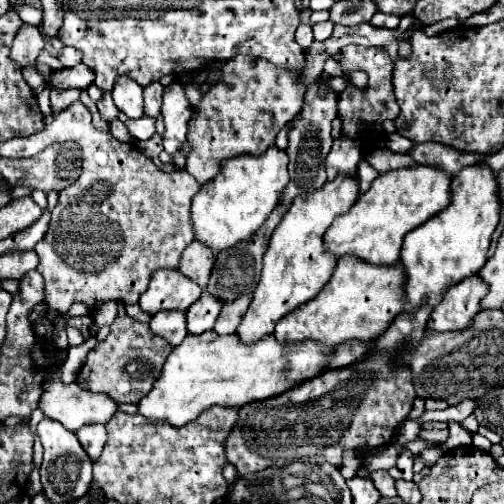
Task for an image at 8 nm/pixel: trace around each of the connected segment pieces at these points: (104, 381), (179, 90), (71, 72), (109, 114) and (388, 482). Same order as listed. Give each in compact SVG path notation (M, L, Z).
M118 302L118 316L110 324L110 334L88 354L88 360L78 374L78 384L90 392L108 394L116 404L138 404L140 398L152 390L152 384L160 376L162 366L172 350L172 344L156 336L148 324L132 320L124 310L124 302Z
M174 82L164 88L164 104L162 104L162 116L164 116L164 150L172 156L172 164L178 170L186 168L186 156L180 152L186 144L186 132L188 132L188 116L192 116L192 106L184 96L184 86L180 82Z
M78 64L72 68L64 68L54 72L52 76L52 86L54 88L78 88L78 90L86 90L90 84L94 82L94 70L88 68L86 64Z
M104 92L102 94L102 98L98 100L98 110L100 110L102 120L106 120L106 122L112 122L118 116L118 108L116 108L110 92Z
M376 470L370 474L370 478L374 480L374 484L382 496L396 496L396 488L394 488L396 480L386 470Z

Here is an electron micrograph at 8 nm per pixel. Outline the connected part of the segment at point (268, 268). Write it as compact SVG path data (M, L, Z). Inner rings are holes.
M338 174L334 180L324 182L322 188L308 192L302 198L298 196L290 204L288 212L284 214L284 218L280 220L270 238L268 250L264 254L264 268L260 282L256 286L250 308L244 314L236 332L246 344L266 334L272 334L276 322L282 316L286 316L300 304L312 300L332 278L338 258L324 248L324 232L330 228L336 216L352 208L352 204L358 200L358 192L360 186L356 174L354 176Z

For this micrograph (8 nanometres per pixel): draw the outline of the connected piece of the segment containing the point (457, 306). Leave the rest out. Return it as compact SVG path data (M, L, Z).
M480 274L468 276L448 288L444 300L434 308L428 328L438 332L464 330L472 322L472 318L480 312L480 300L488 294L488 284L480 278Z

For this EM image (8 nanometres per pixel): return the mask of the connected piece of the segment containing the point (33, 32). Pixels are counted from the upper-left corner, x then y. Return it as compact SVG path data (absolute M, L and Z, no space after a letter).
M24 24L14 36L10 58L22 66L34 66L42 48L44 46L40 46L40 28Z

